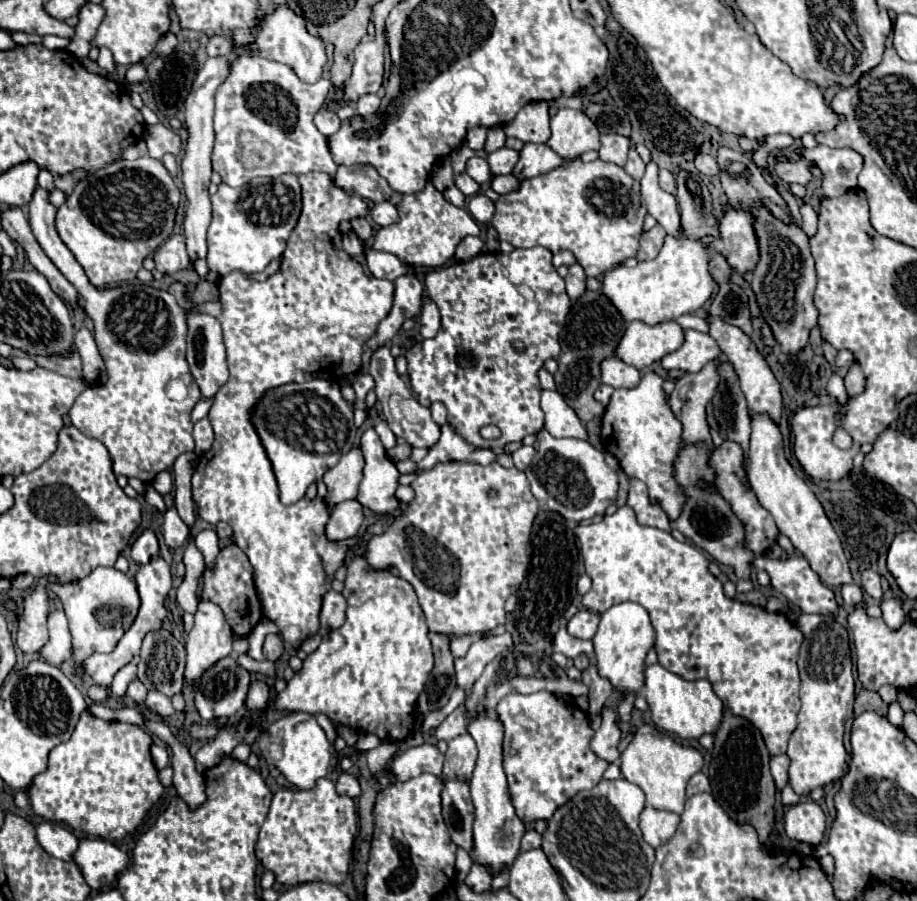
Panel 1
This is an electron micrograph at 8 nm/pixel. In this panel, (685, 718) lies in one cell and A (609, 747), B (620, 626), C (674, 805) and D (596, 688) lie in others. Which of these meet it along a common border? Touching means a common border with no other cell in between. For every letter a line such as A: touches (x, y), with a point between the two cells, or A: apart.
A: apart
B: touches (644, 679)
C: touches (658, 727)
D: apart

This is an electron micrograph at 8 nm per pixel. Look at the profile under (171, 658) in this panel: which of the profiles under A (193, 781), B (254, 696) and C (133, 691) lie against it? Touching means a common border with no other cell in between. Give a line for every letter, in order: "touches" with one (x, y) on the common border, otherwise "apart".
A: apart
B: apart
C: touches (142, 683)

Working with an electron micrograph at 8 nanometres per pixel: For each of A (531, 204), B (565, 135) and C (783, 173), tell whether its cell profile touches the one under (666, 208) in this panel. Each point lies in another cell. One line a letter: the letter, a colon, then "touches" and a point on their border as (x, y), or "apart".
A: touches (643, 197)
B: apart
C: apart

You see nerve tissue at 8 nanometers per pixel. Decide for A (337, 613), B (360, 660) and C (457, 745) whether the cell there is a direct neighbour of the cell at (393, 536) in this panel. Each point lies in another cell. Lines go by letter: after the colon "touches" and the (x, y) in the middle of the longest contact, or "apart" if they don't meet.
A: apart
B: touches (407, 582)
C: apart

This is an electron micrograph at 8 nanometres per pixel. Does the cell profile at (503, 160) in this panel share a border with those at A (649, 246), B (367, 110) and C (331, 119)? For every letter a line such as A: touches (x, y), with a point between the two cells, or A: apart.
A: apart
B: apart
C: apart

